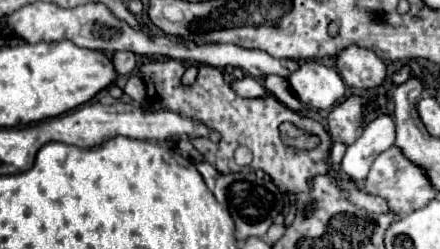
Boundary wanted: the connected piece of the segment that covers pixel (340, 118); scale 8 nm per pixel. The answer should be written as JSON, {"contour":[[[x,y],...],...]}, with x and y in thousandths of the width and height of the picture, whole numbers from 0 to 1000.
{"contour":[[[793,386],[780,418],[766,418],[748,458],[748,530],[761,570],[798,578],[816,546],[820,490],[830,482],[830,418],[811,386]]]}

